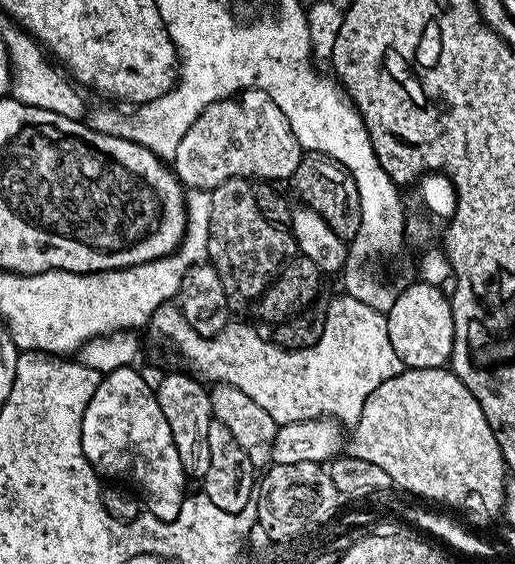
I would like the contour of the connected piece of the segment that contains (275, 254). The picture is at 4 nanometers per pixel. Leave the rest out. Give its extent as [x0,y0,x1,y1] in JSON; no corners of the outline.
[208,177,291,302]

